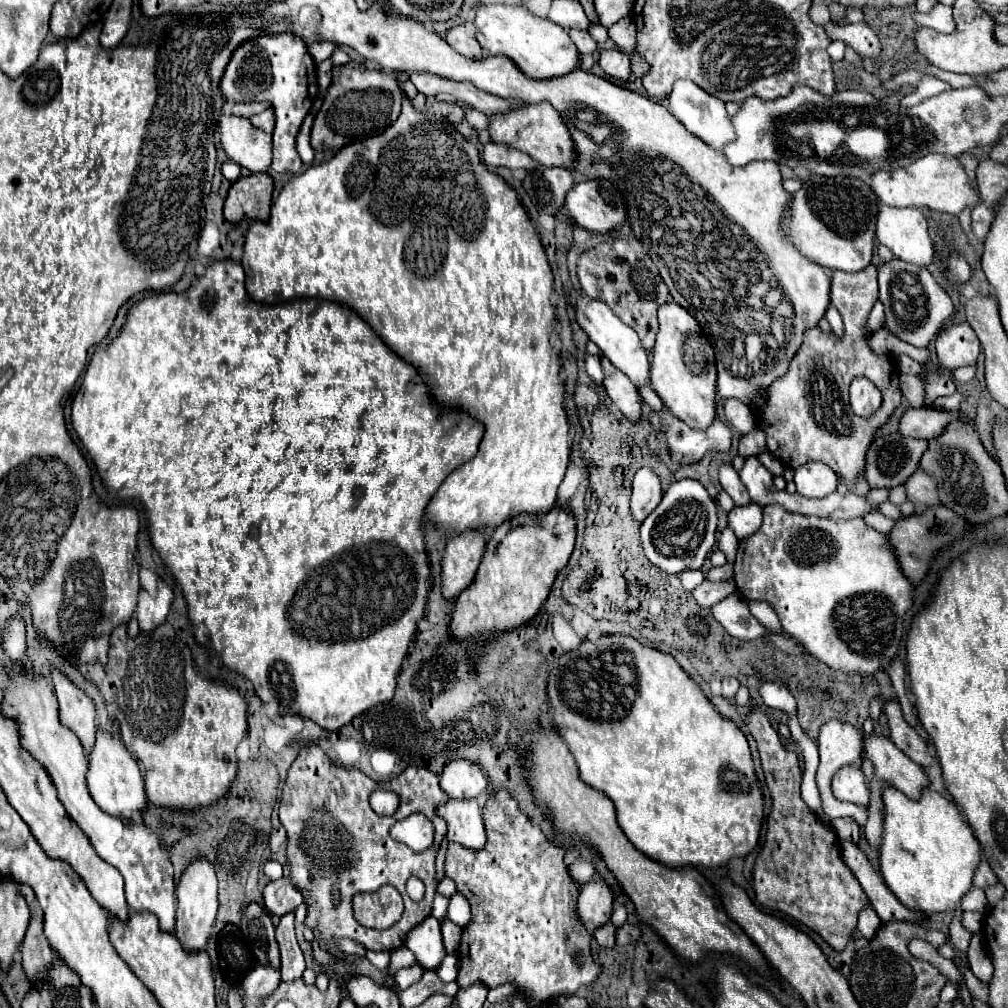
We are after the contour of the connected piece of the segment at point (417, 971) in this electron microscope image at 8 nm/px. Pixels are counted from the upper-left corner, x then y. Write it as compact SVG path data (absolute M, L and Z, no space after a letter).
M413 965L413 967L407 967L407 969L399 969L395 981L401 989L405 989L405 987L421 981L421 977L423 977L423 969L419 965Z

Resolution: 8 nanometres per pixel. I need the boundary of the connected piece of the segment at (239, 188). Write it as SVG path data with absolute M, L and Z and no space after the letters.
M253 173L249 177L239 177L225 199L225 219L229 223L239 223L243 219L267 221L273 195L273 179L267 173Z

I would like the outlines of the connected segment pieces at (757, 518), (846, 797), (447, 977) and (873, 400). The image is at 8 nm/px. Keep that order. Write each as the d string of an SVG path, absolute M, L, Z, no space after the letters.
M749 503L749 505L741 505L741 507L735 505L727 513L727 521L739 539L749 537L761 525L761 507L757 503Z
M859 765L843 767L833 777L833 795L839 801L851 801L857 805L869 803L869 791Z
M447 955L441 963L441 967L437 969L437 975L443 979L443 981L455 981L457 979L457 971L459 971L459 963L457 963L457 957L455 955Z
M855 377L851 381L851 407L859 417L873 415L881 405L881 391L865 377Z

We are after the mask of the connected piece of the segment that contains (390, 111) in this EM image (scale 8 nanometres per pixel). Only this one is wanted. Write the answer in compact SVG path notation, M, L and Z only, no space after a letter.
M347 63L333 67L333 81L325 95L321 113L315 115L311 129L311 147L319 153L337 153L345 145L379 135L395 123L405 93L401 81L383 69L371 69L363 63Z

